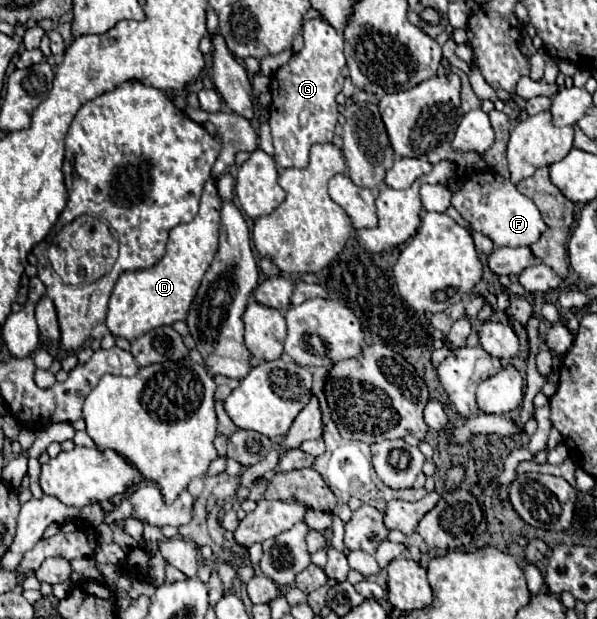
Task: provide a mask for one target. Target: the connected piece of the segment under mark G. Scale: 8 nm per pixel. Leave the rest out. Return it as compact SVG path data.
M306 20L302 26L304 34L304 48L300 52L294 52L290 62L280 66L270 82L270 94L272 94L272 106L268 124L272 128L274 138L274 162L278 168L306 168L308 166L308 150L316 142L330 142L334 138L334 128L338 122L338 104L336 96L342 92L344 76L340 74L346 66L344 60L344 38L324 20Z

